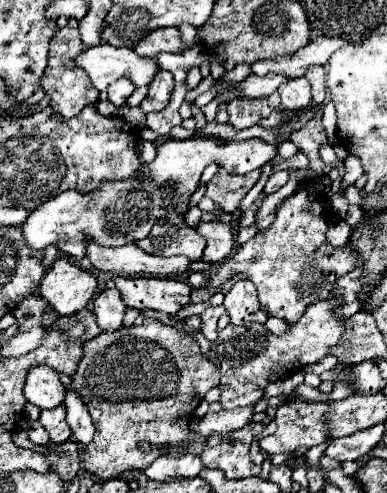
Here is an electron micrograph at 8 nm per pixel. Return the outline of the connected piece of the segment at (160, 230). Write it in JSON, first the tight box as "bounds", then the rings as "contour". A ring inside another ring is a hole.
{"bounds":[136,224,206,260],"contour":[[[156,224],[144,240],[136,242],[144,252],[154,256],[186,256],[190,260],[200,260],[206,248],[206,240],[194,228],[176,228]]]}

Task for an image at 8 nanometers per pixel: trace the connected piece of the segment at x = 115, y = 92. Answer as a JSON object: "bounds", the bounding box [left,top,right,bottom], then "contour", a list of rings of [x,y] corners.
{"bounds":[108,78,134,106],"contour":[[[120,78],[116,82],[112,82],[108,86],[108,100],[114,104],[114,106],[124,106],[126,104],[126,98],[134,92],[134,84],[128,80],[128,78]]]}

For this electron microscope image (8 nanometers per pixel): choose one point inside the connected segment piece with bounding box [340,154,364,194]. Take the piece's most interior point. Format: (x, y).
(353, 167)

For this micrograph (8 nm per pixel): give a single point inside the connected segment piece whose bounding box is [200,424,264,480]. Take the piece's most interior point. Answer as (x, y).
(229, 453)

